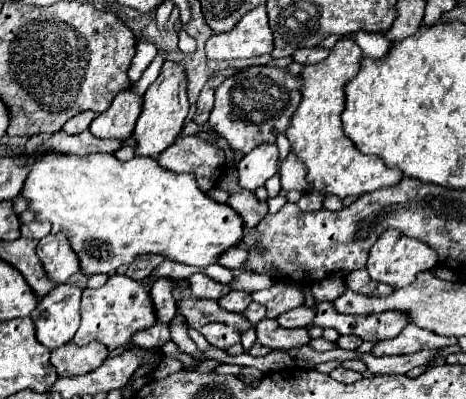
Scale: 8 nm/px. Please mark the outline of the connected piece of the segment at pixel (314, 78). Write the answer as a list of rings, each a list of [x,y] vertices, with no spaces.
[[[348,34],[334,44],[326,60],[306,66],[298,74],[302,80],[302,100],[290,118],[290,128],[286,130],[294,154],[308,168],[308,180],[312,182],[312,188],[324,194],[336,194],[340,198],[374,192],[402,180],[402,172],[398,168],[386,166],[378,156],[362,154],[342,132],[340,114],[344,110],[344,84],[358,72],[360,58],[362,50]]]

